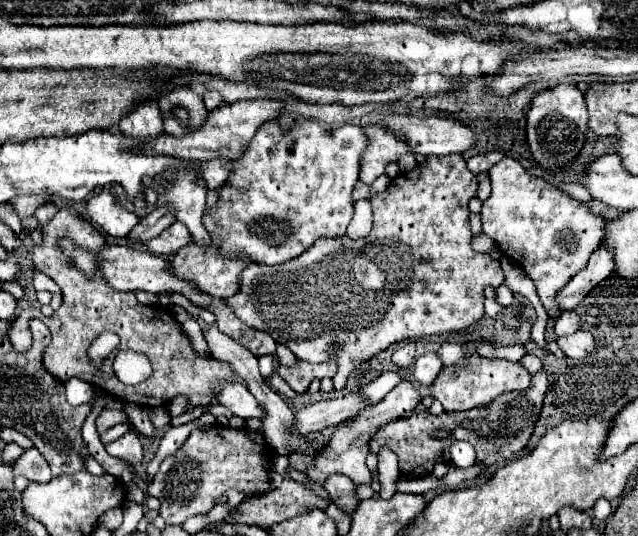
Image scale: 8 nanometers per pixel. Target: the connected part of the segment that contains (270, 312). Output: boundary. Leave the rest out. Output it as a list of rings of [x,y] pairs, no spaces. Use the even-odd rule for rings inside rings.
[[[452,154],[452,156],[428,156],[426,164],[416,166],[416,170],[412,172],[404,172],[400,176],[396,176],[388,188],[384,192],[374,194],[372,208],[374,208],[374,226],[372,232],[362,238],[362,240],[354,240],[350,236],[336,236],[336,238],[318,238],[304,254],[300,254],[294,260],[288,260],[280,266],[264,266],[264,264],[254,264],[250,266],[246,272],[242,272],[242,286],[240,292],[232,298],[226,298],[226,302],[234,308],[234,312],[238,314],[240,320],[244,320],[246,324],[252,324],[252,328],[264,330],[270,336],[274,336],[274,340],[278,344],[288,346],[294,356],[306,360],[306,362],[322,362],[328,360],[328,350],[330,344],[338,342],[342,344],[340,354],[338,354],[338,377],[333,377],[334,388],[342,391],[350,373],[364,360],[370,360],[372,356],[376,356],[380,350],[386,350],[390,344],[400,342],[400,340],[420,340],[424,336],[434,336],[434,334],[444,334],[444,332],[458,332],[464,330],[472,324],[476,324],[478,320],[484,318],[484,288],[486,286],[494,286],[498,288],[504,282],[504,272],[500,268],[500,262],[494,260],[490,254],[482,254],[482,252],[474,252],[472,250],[472,232],[470,232],[470,210],[468,210],[468,200],[472,196],[476,196],[476,176],[466,168],[466,160],[462,154]]]

